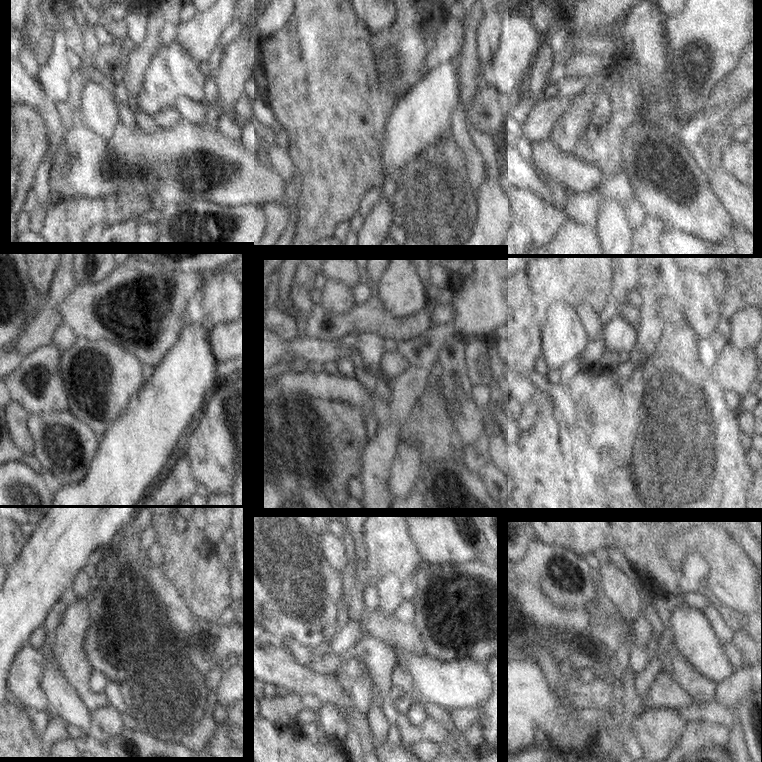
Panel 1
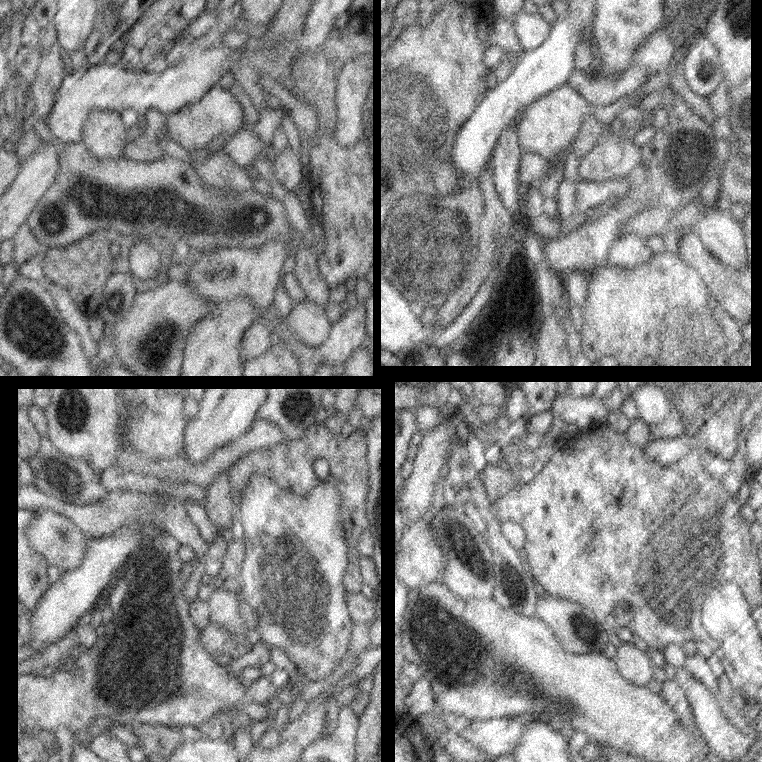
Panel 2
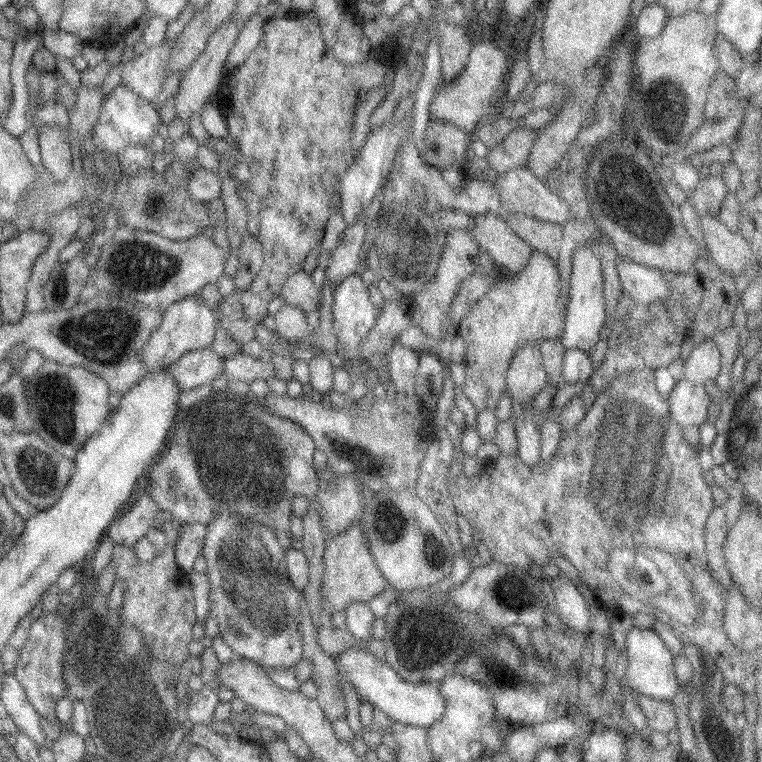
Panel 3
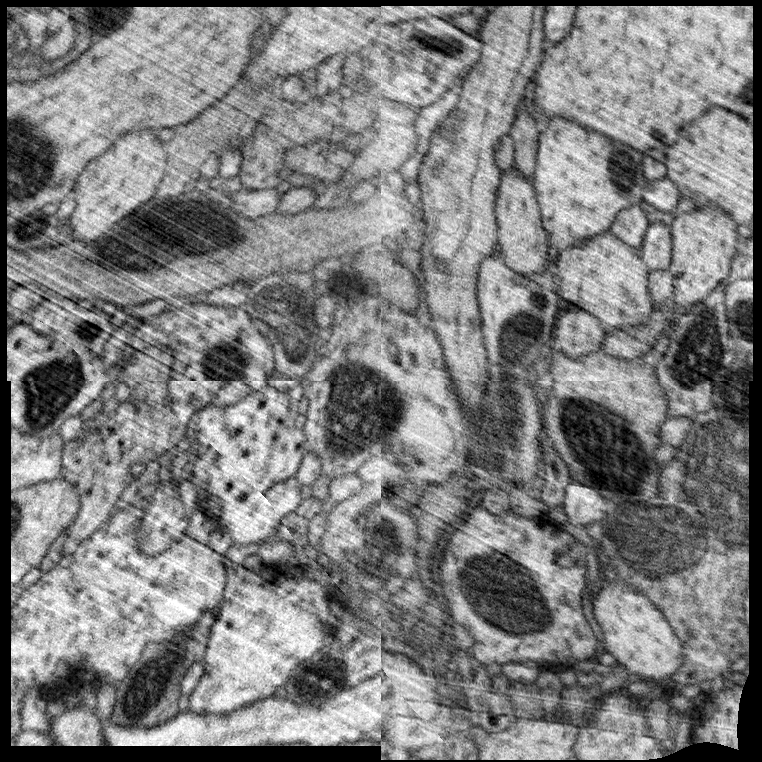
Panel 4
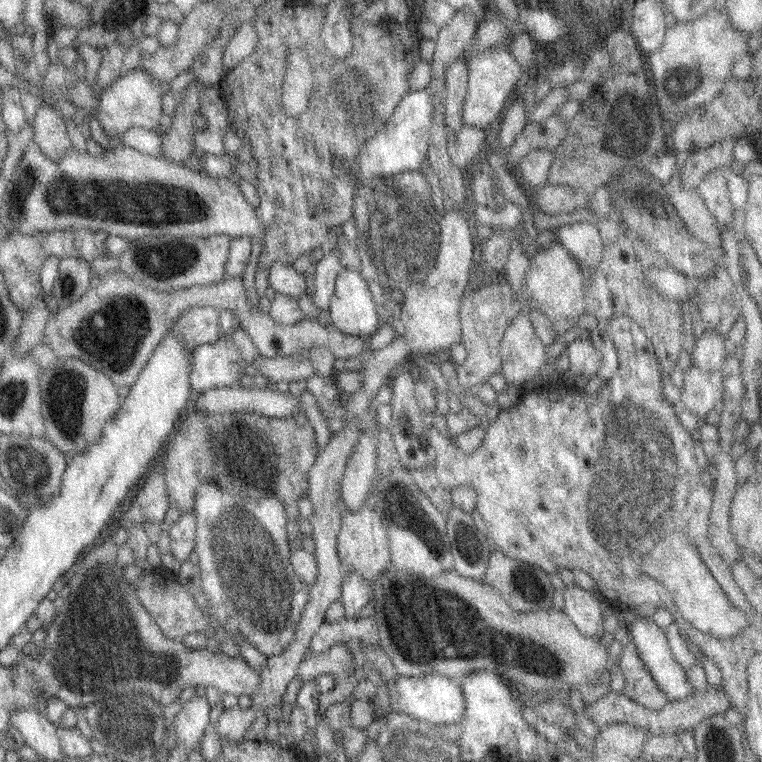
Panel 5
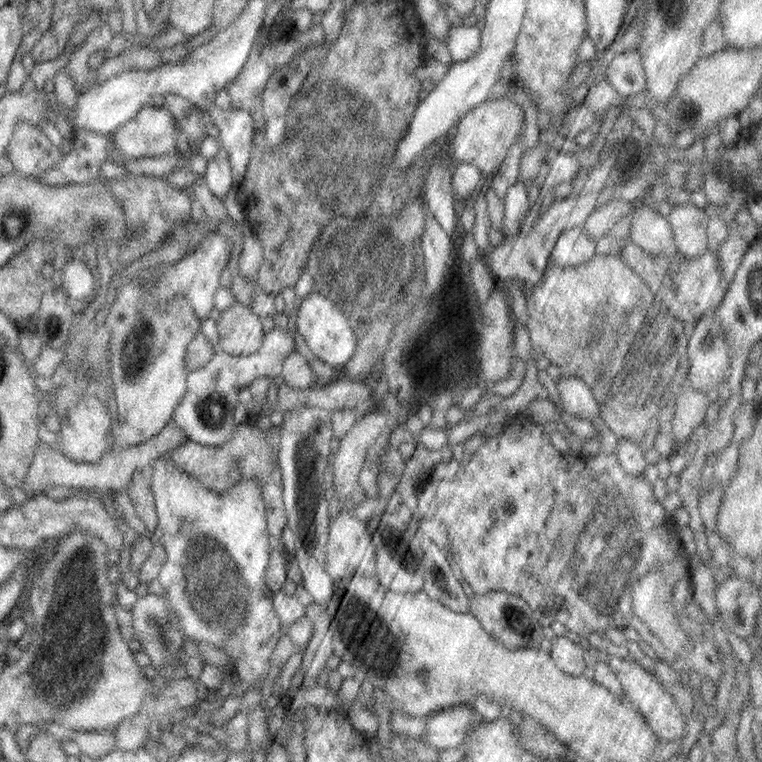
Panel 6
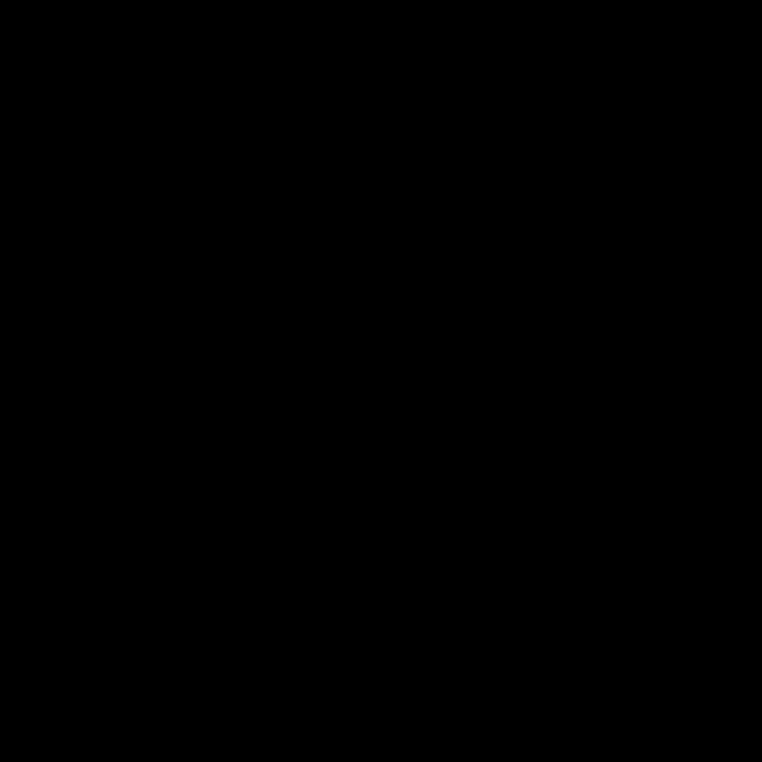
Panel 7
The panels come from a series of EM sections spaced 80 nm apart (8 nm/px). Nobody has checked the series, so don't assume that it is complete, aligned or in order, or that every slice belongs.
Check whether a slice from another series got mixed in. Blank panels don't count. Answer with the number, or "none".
4

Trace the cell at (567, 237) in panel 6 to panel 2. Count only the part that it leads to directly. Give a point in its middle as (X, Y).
(627, 251)

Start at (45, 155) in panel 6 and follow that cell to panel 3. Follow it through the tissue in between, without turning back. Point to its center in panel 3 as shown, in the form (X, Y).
(55, 153)

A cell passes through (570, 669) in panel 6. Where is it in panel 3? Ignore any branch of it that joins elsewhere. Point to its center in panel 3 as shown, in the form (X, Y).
(568, 600)

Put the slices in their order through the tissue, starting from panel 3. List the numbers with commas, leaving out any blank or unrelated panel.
3, 1, 5, 2, 6

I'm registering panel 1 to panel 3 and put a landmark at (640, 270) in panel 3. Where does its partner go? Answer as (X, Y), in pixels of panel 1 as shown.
(668, 238)

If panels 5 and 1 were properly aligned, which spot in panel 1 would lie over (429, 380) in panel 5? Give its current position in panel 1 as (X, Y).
(479, 358)

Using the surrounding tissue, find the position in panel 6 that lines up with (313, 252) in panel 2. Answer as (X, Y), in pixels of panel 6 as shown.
(246, 265)

